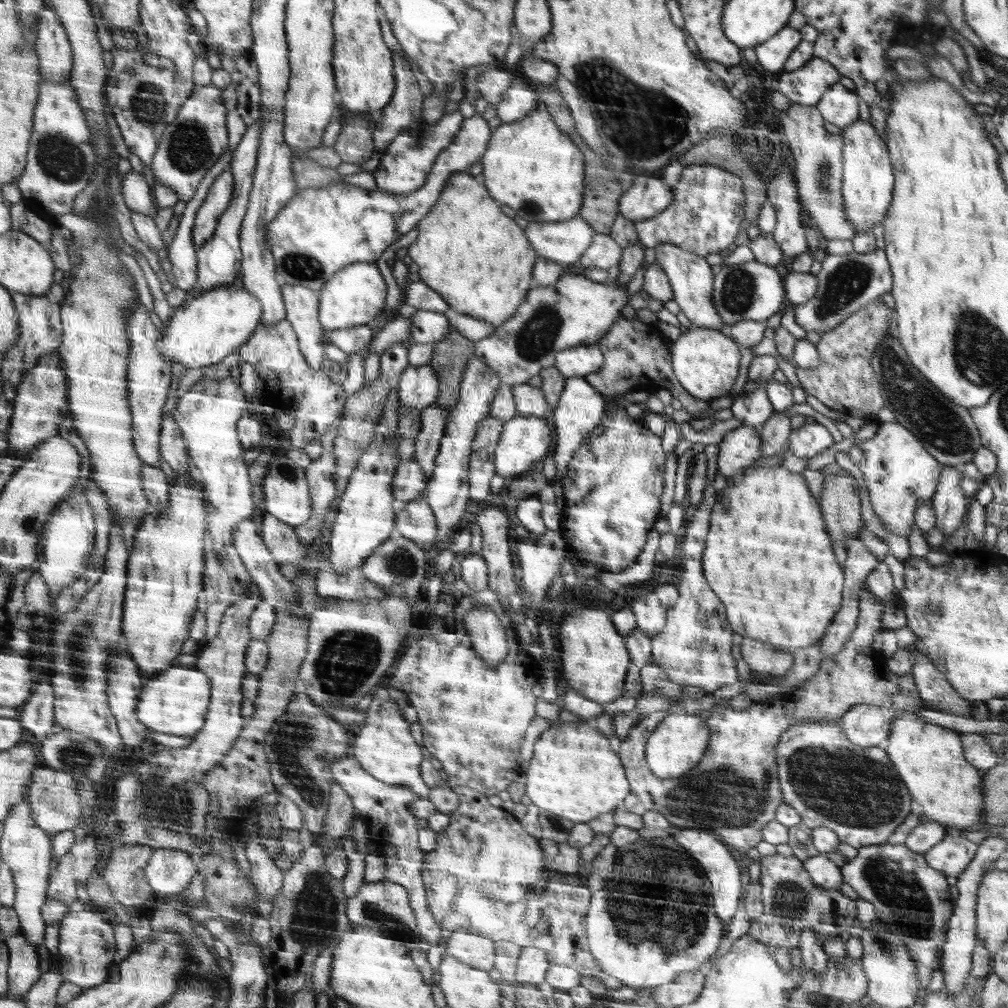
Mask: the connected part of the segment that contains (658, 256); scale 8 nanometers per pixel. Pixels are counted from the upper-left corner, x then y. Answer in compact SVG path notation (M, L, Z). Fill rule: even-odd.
M670 242L658 244L654 250L655 262L662 265L662 269L668 275L673 290L673 300L679 304L682 314L692 322L693 327L714 328L728 334L728 330L724 330L724 323L712 303L713 278L715 276L706 259L696 256L692 252L686 252Z

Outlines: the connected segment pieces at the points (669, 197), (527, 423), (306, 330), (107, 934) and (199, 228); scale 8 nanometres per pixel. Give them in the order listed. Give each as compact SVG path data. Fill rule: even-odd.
M659 177L634 179L631 187L618 200L618 214L633 223L660 215L675 200L675 189Z
M520 415L505 421L503 428L502 438L500 438L499 444L495 448L496 474L510 481L512 478L520 476L520 474L528 473L536 460L546 456L548 446L552 442L552 438L550 438L552 430L544 422L544 417Z
M281 284L286 301L286 319L291 321L299 338L299 348L311 368L320 371L324 356L324 330L318 322L318 298L312 289Z
M100 910L72 911L62 920L59 952L62 958L62 973L66 981L88 990L108 983L115 970L116 932L106 912Z
M231 169L225 170L215 180L208 198L199 210L194 230L194 242L201 248L218 231L220 220L224 217L234 200L236 177Z

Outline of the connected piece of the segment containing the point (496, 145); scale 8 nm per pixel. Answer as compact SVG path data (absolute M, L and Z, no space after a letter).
M538 100L538 109L530 112L523 120L502 123L492 134L487 151L484 152L480 163L483 166L483 174L480 177L487 186L488 192L496 200L500 200L506 206L516 211L516 215L522 217L528 223L532 222L558 222L576 218L576 214L582 206L582 190L586 182L584 168L582 168L582 152L578 149L566 134L560 134L556 124L544 105Z

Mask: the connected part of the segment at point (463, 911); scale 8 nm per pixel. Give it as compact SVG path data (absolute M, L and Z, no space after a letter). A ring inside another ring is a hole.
M463 786L452 789L460 804L449 814L448 827L438 832L436 847L428 852L423 868L431 912L444 930L449 933L466 929L494 942L506 940L521 947L541 948L545 950L550 965L570 967L581 975L598 978L608 989L622 987L618 978L602 972L587 943L586 920L587 911L590 910L588 904L591 904L590 890L582 886L572 873L549 871L546 889L542 895L536 894L534 882L542 880L542 866L546 864L546 854L542 854L538 840L526 834L526 830L510 812L502 810L502 807L490 806L484 793Z

